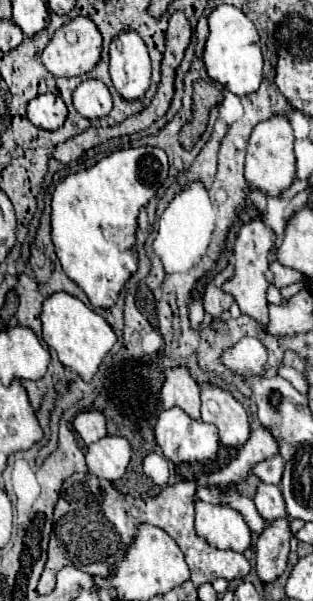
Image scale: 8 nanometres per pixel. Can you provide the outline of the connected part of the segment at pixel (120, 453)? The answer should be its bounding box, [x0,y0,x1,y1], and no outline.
[86,436,130,480]

